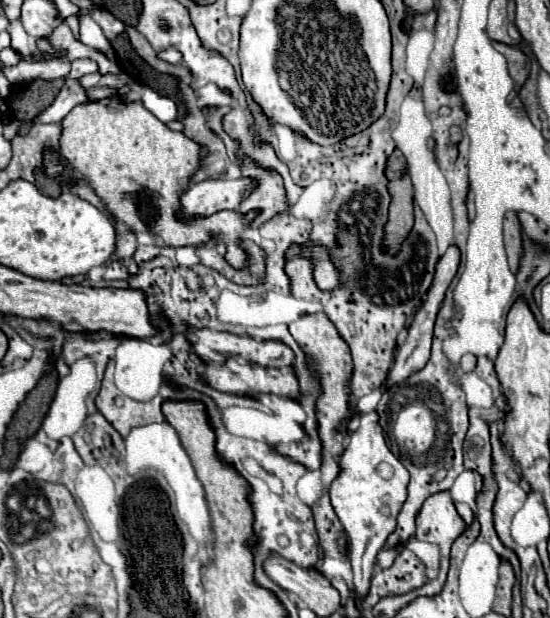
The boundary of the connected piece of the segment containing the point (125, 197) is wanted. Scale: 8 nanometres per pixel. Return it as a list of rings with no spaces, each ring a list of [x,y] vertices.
[[[117,95],[115,99],[77,105],[61,123],[61,155],[85,177],[117,221],[123,221],[133,231],[159,235],[171,247],[195,247],[217,239],[225,243],[225,259],[233,267],[243,269],[247,265],[247,255],[239,247],[239,235],[243,229],[249,229],[255,211],[249,215],[219,211],[211,217],[193,219],[189,223],[177,221],[179,195],[189,187],[189,177],[199,167],[199,145],[195,141],[187,139],[183,133],[167,129],[165,123],[141,103],[127,103]]]

